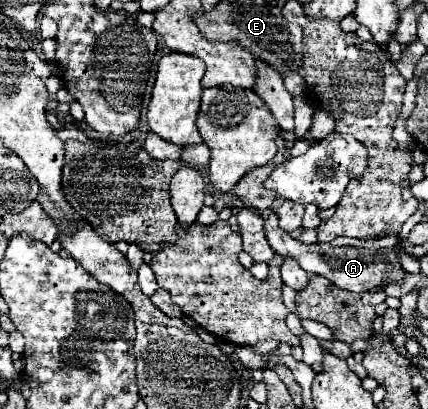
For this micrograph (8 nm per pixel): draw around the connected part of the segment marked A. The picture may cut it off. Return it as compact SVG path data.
M269 215L265 219L263 231L265 231L269 245L275 249L277 255L295 257L303 269L309 269L309 265L317 265L317 271L309 271L309 273L323 275L331 283L335 283L335 285L339 285L341 289L347 289L347 291L355 291L355 293L371 291L381 283L383 285L397 283L397 281L403 281L409 275L405 271L405 267L401 265L401 257L399 257L399 251L397 251L397 245L403 241L399 235L391 235L391 237L383 237L383 239L375 239L375 241L337 237L331 243L311 243L311 245L307 245L307 243L293 239L289 233L285 233L279 227L277 215Z

